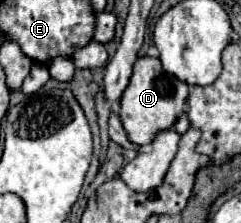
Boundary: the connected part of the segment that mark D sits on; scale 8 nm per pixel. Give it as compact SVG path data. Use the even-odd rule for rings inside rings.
M141 57L133 65L133 75L129 85L123 91L119 119L127 133L127 139L135 145L147 145L155 139L155 135L163 129L173 127L177 117L185 111L185 101L189 95L187 83L179 81L175 75L163 71L161 61L157 57Z

